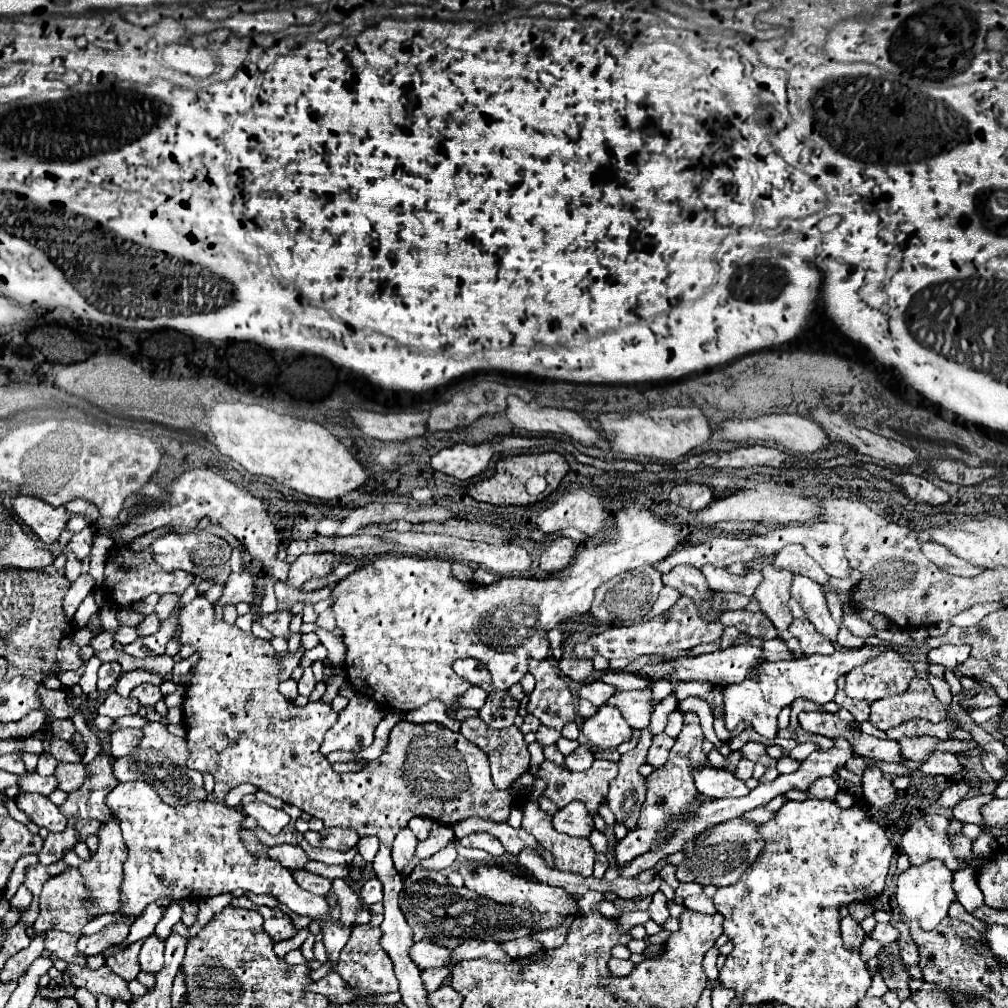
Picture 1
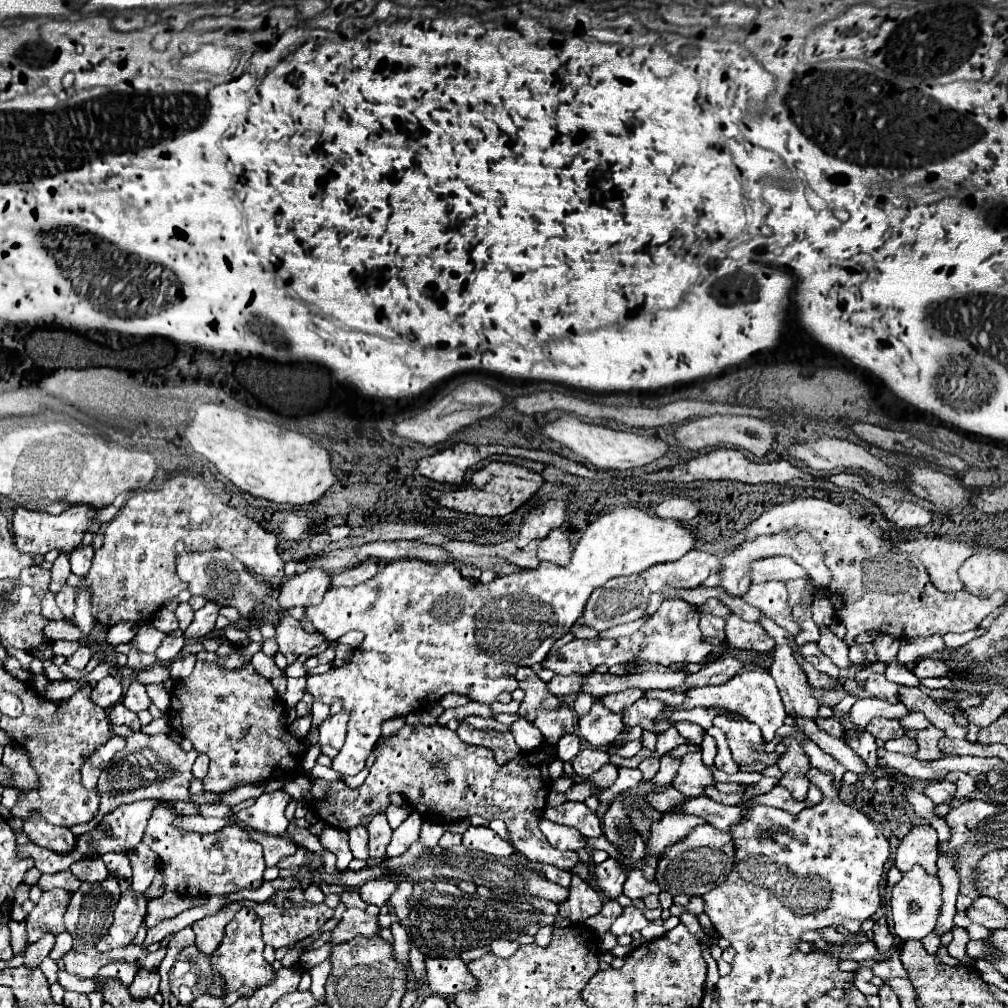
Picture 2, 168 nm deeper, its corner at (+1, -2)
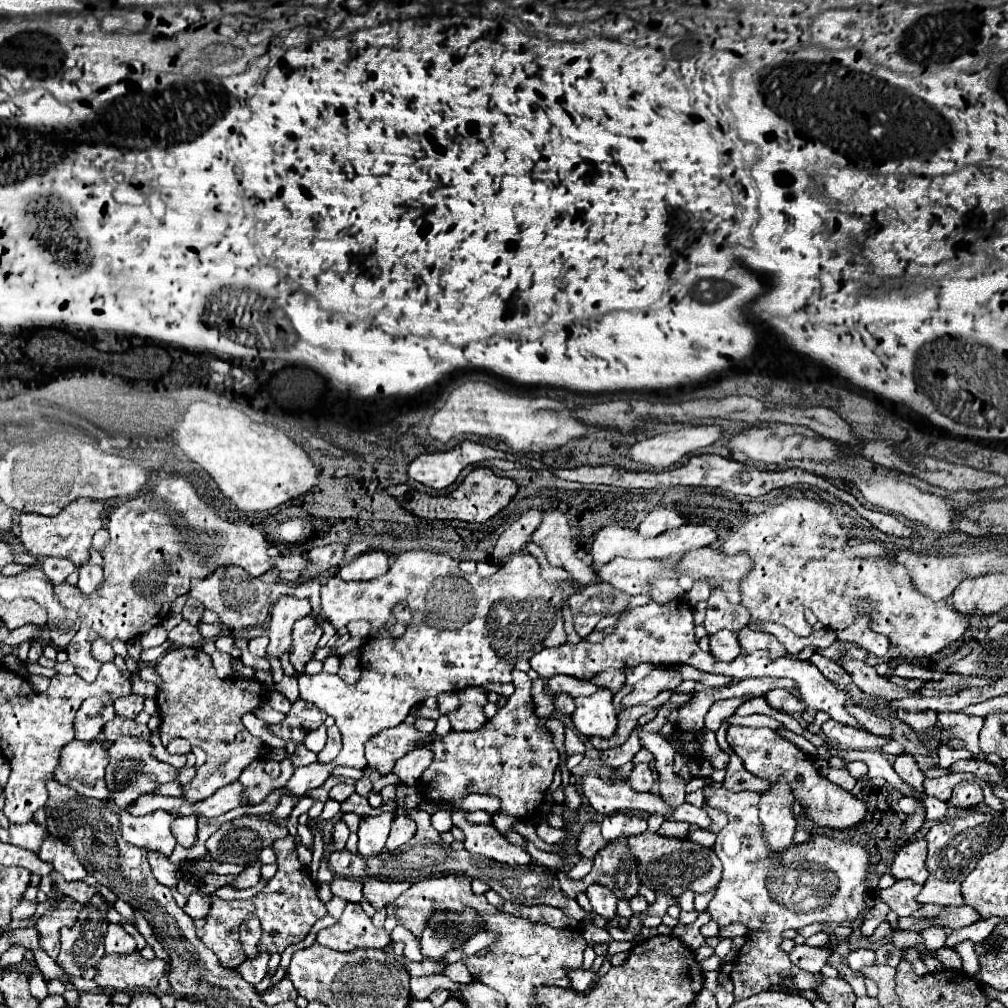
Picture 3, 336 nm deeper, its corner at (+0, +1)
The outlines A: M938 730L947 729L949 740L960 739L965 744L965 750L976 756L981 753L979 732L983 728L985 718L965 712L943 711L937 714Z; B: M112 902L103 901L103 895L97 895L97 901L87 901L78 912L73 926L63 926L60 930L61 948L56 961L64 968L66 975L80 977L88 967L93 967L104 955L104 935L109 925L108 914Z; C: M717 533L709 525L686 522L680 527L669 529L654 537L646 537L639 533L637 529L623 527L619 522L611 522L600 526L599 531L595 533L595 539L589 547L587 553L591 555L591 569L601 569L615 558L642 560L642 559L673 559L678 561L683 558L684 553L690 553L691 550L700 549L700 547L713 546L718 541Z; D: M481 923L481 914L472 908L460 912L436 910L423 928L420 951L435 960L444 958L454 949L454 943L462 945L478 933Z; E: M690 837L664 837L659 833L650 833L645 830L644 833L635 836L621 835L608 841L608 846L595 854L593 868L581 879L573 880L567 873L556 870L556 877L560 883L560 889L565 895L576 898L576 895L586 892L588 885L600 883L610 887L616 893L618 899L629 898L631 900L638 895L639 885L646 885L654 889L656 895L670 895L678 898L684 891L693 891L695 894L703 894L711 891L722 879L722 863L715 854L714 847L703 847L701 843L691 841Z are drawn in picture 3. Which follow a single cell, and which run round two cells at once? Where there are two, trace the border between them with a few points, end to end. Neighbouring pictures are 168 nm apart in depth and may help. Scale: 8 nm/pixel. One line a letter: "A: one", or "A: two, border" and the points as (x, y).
A: one
B: one
C: one
D: one
E: two, border (631, 837), (627, 841), (627, 846), (636, 860), (636, 869), (640, 883)

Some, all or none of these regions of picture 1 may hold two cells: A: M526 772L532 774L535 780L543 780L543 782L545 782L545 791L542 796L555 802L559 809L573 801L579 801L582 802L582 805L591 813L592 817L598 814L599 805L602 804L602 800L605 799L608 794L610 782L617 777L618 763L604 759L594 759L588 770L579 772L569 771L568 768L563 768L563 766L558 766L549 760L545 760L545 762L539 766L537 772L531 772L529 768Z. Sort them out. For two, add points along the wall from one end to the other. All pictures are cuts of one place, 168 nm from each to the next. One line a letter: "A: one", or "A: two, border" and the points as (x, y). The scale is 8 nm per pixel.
A: one

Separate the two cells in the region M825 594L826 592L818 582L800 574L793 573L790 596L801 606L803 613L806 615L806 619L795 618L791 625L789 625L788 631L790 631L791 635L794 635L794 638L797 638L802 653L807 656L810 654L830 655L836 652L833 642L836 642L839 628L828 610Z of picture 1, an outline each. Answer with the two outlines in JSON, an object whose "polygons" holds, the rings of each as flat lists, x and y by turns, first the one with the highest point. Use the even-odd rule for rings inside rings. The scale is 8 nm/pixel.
{"polygons":[[[793,573,790,596,801,606,808,622,811,622,816,630,829,640,836,642,839,628,828,610,825,594,826,592,818,582]],[[795,618,789,625,788,631,791,635,794,635,794,638,797,638,804,655,830,655,836,652,833,641,817,631,815,626,807,619]]]}

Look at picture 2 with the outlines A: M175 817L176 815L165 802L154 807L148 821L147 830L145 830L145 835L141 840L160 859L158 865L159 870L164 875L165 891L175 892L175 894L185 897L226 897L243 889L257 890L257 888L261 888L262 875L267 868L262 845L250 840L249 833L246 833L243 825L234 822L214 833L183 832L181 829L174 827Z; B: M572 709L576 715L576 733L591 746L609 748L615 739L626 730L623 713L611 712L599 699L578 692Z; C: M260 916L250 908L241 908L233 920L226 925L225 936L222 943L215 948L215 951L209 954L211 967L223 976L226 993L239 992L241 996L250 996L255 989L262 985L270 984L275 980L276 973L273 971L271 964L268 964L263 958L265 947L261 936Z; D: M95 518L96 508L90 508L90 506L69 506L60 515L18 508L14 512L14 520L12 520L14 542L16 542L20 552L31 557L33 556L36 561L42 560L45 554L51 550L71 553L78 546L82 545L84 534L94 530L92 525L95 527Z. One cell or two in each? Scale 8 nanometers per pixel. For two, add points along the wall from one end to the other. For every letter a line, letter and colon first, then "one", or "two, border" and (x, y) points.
A: one
B: two, border (595, 699), (591, 703), (589, 710), (577, 718)
C: one
D: one

